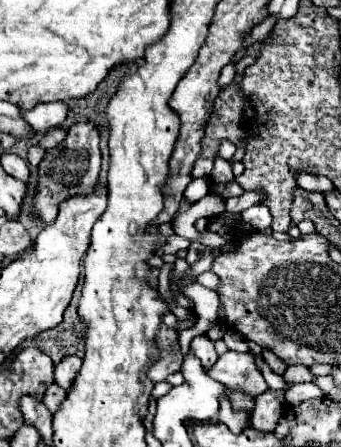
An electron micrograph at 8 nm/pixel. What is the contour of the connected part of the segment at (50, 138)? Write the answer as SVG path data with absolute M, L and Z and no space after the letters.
M54 128L54 130L46 132L46 134L40 138L40 148L50 150L50 148L58 146L64 138L66 138L66 130L64 130L64 128Z

